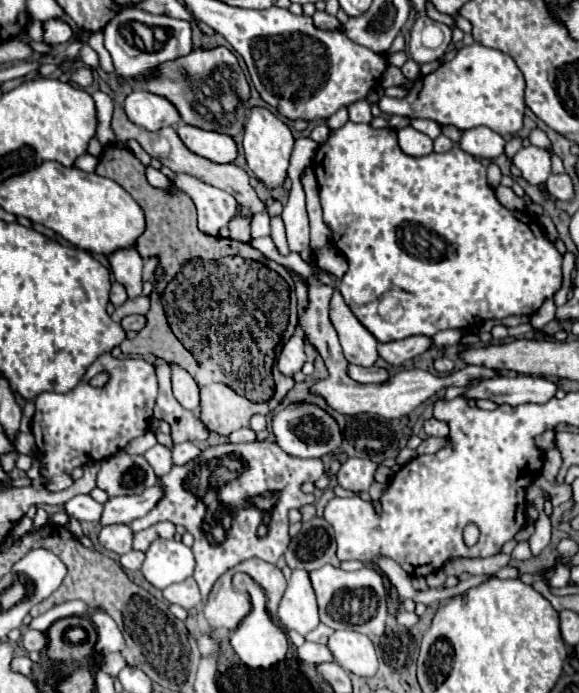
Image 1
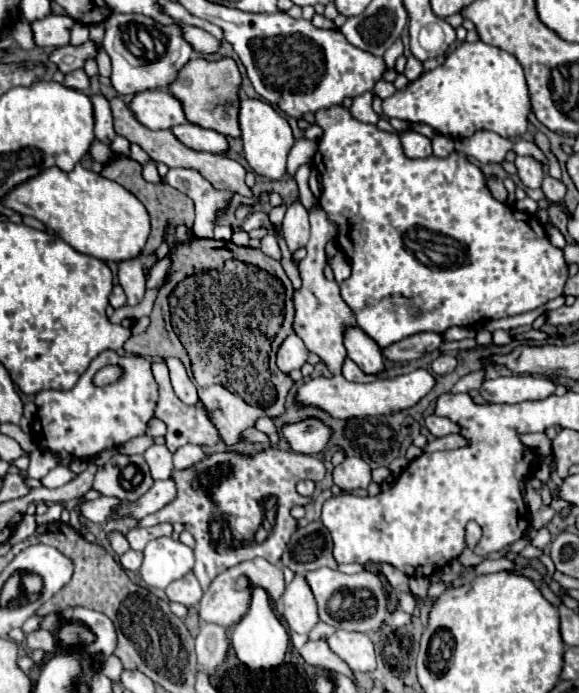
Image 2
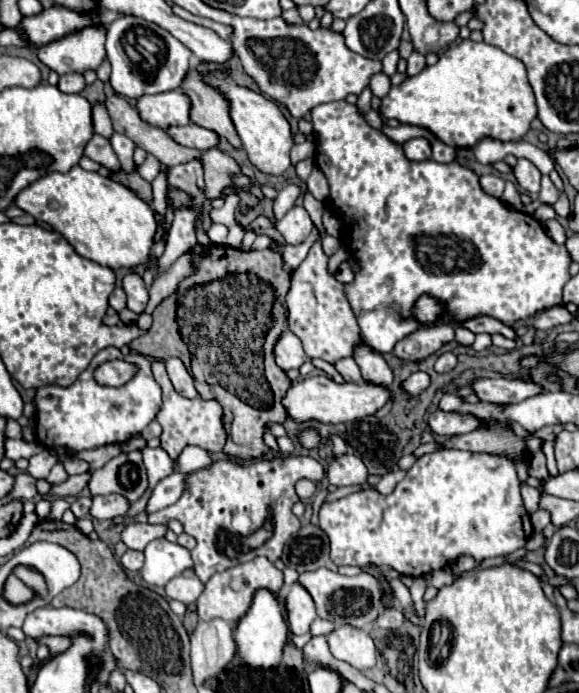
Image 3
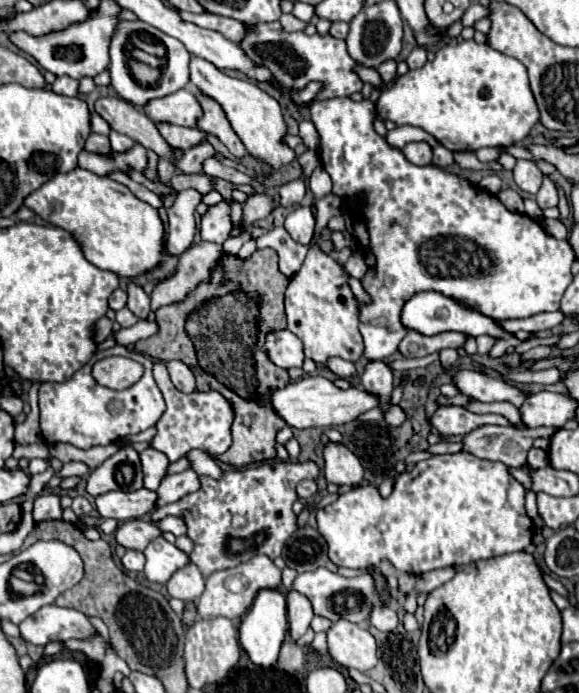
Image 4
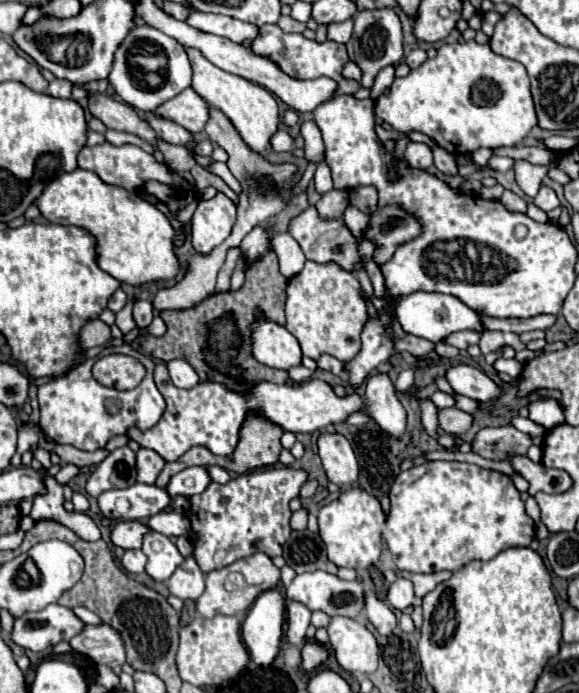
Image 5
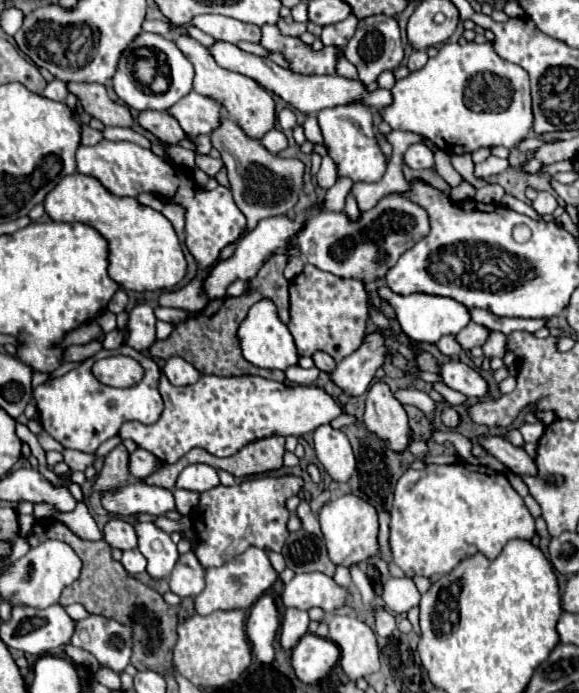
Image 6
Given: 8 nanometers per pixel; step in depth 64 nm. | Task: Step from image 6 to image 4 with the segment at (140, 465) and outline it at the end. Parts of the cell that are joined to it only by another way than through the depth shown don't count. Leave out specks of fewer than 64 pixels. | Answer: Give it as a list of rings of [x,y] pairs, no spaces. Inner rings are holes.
[[[148,448],[144,452],[140,452],[140,460],[142,460],[142,468],[144,468],[144,488],[148,490],[156,490],[160,480],[166,476],[166,470],[168,470],[168,458],[154,450],[154,448]]]

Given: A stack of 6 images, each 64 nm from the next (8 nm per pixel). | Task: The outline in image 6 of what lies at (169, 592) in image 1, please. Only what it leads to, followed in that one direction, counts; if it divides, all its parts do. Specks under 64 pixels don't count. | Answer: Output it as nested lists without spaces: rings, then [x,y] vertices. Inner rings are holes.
[[[194,552],[182,554],[170,574],[170,590],[180,598],[196,598],[204,590],[204,568]]]

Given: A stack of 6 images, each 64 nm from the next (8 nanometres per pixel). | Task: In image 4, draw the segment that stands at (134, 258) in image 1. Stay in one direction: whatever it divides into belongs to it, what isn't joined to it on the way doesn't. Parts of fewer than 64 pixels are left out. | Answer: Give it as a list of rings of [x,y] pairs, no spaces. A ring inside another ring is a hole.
[[[130,280],[128,284],[128,302],[130,302],[130,310],[140,318],[146,320],[148,312],[150,312],[150,296],[142,290],[142,286],[138,286],[136,282]]]

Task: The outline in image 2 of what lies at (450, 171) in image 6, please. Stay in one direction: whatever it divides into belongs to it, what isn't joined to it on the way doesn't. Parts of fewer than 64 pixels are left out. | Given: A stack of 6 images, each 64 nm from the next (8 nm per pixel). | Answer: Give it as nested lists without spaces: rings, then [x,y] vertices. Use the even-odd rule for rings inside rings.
[[[438,136],[438,142],[432,144],[436,156],[448,156],[454,150],[454,140],[448,136]]]

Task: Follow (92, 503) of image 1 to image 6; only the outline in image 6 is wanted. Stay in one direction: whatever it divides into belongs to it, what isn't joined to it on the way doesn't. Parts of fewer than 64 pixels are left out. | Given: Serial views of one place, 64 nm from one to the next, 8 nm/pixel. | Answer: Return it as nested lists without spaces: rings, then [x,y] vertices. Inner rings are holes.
[[[132,482],[124,488],[110,490],[102,496],[102,506],[114,516],[152,514],[160,516],[174,510],[174,496],[166,488],[150,486],[146,482]]]

